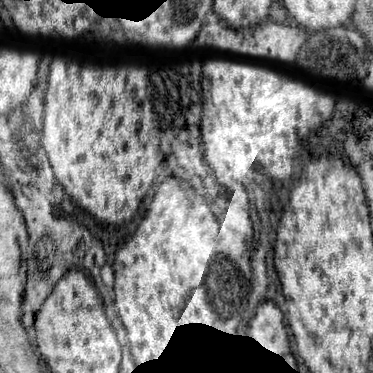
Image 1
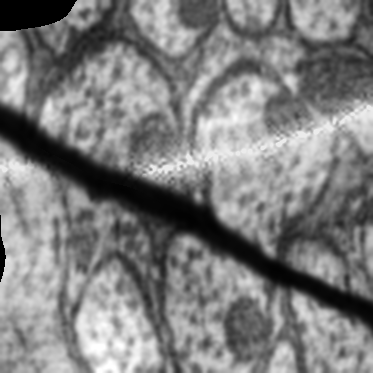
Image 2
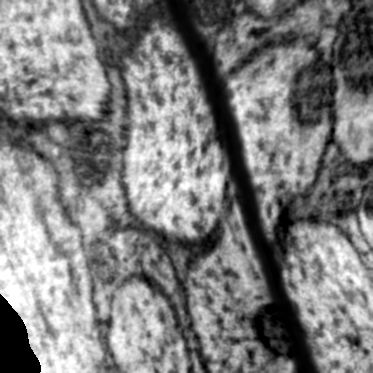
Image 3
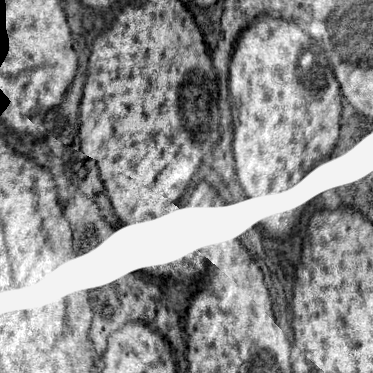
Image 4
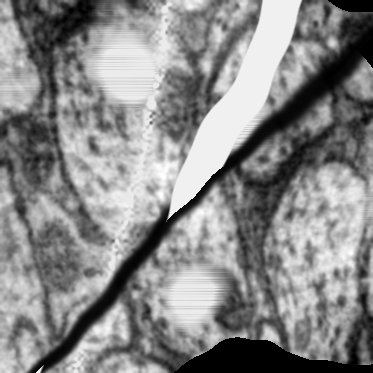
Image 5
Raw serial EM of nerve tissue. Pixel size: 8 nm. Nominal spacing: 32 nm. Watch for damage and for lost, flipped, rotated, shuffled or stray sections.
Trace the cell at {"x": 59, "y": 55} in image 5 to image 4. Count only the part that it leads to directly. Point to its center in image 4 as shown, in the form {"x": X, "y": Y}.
{"x": 152, "y": 101}

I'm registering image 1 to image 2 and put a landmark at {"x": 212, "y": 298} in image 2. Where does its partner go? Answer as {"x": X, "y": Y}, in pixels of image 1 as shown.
{"x": 159, "y": 289}

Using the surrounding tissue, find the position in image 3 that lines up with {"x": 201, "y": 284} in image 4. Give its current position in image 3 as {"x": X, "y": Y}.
{"x": 203, "y": 244}

